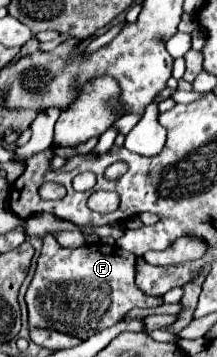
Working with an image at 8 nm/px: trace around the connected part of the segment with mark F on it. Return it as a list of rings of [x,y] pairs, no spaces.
[[[44,236],[44,246],[38,258],[36,274],[26,292],[26,304],[30,312],[32,328],[50,328],[64,334],[72,334],[80,340],[94,336],[96,332],[120,322],[132,308],[154,308],[164,304],[162,298],[146,296],[134,282],[136,274],[136,256],[110,244],[88,244],[82,248],[62,248],[52,236]]]

